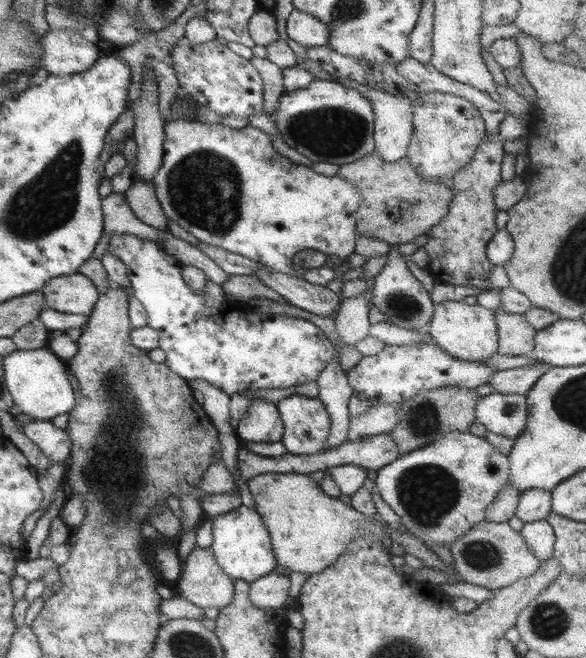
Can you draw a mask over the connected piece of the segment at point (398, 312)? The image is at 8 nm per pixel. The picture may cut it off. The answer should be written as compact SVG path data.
M399 244L390 245L388 261L374 277L373 289L370 302L386 315L388 322L400 328L412 330L421 330L421 328L426 329L428 327L432 315L434 315L435 304L426 288L408 269L408 264L399 250Z

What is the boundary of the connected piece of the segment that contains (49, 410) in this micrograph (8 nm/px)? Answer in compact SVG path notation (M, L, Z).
M50 348L16 350L3 358L6 388L22 414L32 421L52 421L55 416L70 412L76 405L76 392L66 375L67 364L62 362Z

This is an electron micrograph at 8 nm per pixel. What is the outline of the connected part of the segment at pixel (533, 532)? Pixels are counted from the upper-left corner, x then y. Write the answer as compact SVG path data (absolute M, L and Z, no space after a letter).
M542 520L539 522L524 523L524 528L520 530L526 546L539 559L540 562L551 559L554 555L554 542L556 542L553 527Z

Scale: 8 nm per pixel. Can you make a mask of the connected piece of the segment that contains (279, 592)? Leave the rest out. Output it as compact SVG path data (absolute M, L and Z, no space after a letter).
M272 572L250 583L248 600L262 610L280 608L288 600L290 585L290 578Z

